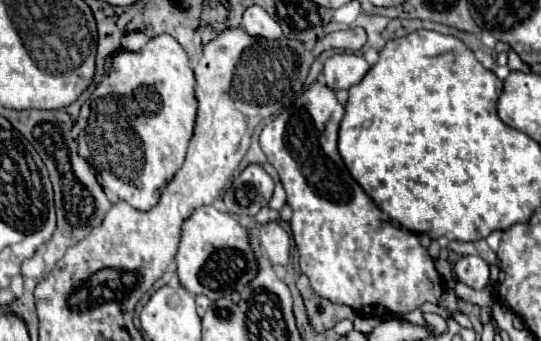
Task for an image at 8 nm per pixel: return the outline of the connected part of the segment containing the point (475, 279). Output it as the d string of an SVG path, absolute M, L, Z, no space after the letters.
M462 256L454 266L456 278L474 290L482 290L490 282L490 266L480 256Z

